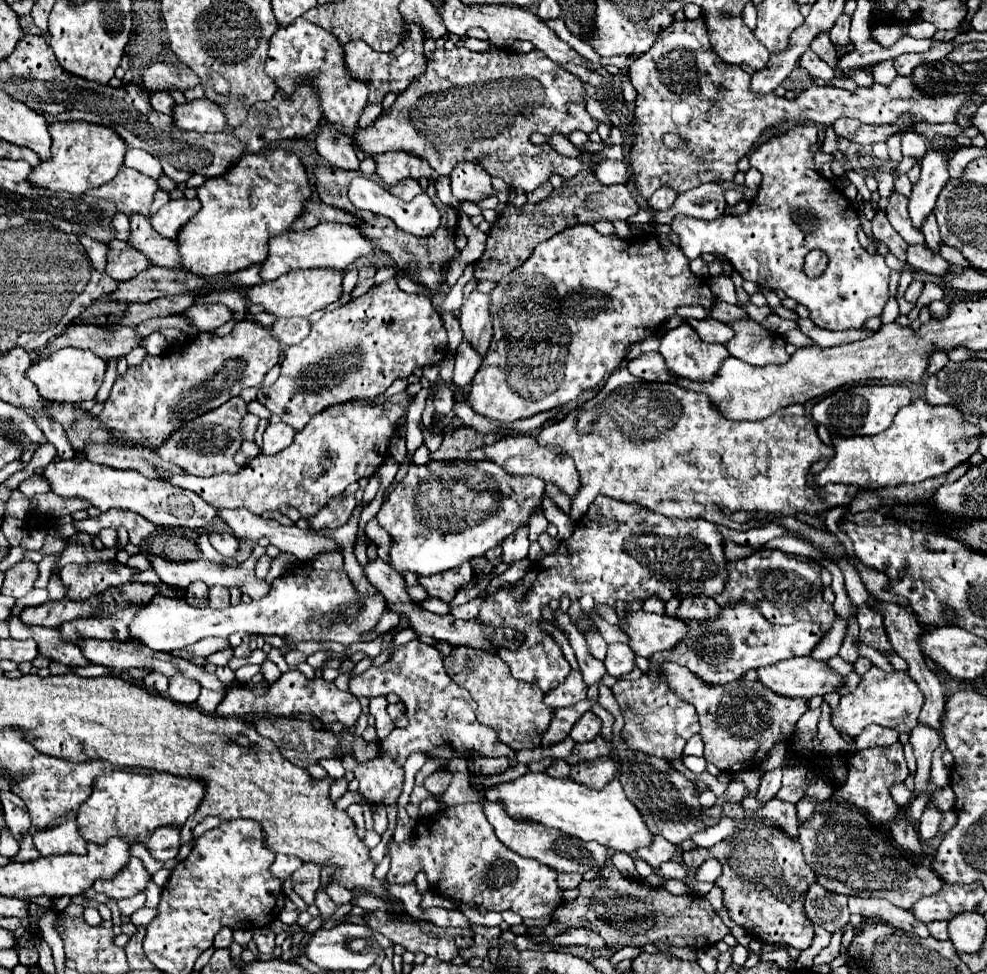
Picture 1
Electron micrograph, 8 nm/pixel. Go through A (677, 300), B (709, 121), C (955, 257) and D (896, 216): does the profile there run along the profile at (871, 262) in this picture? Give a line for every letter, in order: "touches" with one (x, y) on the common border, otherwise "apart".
A: touches (682, 253)
B: touches (803, 122)
C: apart
D: apart

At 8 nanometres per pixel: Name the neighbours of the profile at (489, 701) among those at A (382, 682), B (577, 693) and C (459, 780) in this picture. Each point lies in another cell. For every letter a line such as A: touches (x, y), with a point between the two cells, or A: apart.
A: touches (476, 708)
B: touches (546, 704)
C: apart

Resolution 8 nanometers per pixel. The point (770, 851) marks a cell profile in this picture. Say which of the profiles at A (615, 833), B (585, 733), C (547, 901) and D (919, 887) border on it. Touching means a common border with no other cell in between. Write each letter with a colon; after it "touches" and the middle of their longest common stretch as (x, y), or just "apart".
A: apart
B: apart
C: apart
D: touches (805, 859)

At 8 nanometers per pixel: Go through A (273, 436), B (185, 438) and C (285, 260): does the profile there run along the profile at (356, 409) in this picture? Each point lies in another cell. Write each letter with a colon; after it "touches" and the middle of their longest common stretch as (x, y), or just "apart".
A: touches (279, 450)
B: touches (203, 476)
C: apart

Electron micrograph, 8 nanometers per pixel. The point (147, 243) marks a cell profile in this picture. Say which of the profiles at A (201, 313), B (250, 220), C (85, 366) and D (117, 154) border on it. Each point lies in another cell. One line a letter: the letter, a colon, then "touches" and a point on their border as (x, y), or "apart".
A: apart
B: touches (180, 253)
C: apart
D: apart

